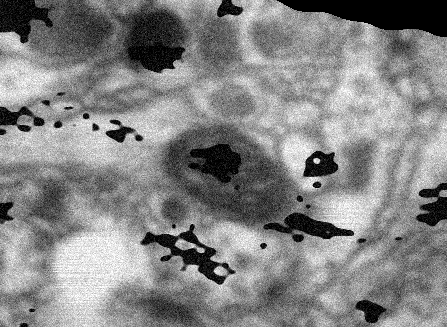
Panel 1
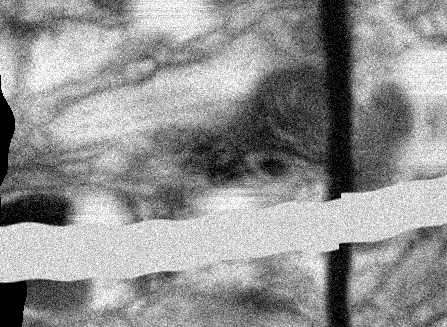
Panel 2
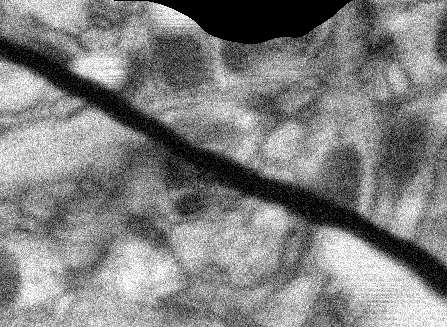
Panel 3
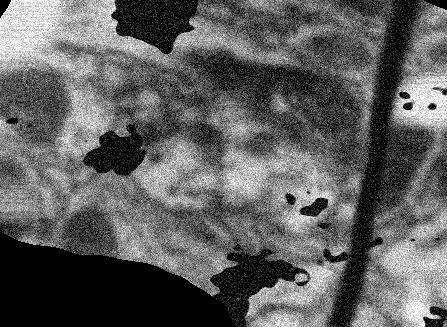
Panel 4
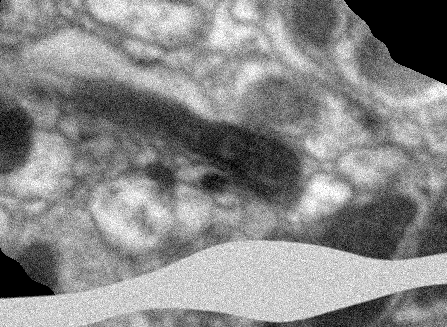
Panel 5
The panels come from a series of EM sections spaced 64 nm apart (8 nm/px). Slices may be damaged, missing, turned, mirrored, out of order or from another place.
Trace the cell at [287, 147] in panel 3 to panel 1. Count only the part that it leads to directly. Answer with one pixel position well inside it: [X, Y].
[298, 114]

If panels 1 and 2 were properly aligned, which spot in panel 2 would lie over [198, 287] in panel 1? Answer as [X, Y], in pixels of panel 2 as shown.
[304, 282]

